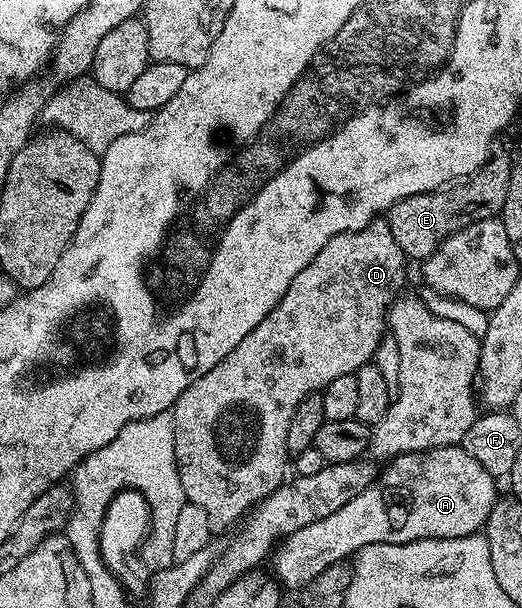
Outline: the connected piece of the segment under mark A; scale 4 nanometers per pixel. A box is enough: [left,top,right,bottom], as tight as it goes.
[273,446,500,590]

